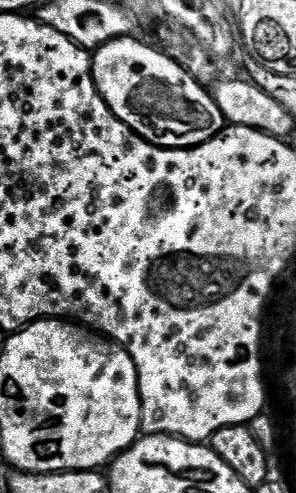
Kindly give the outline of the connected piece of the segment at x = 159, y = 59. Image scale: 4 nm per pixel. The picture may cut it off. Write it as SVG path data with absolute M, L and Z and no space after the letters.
M136 38L115 39L102 45L92 55L92 76L106 105L132 130L133 135L140 136L155 147L197 147L217 138L226 124L222 109L218 109L211 90L205 84L199 83L189 71L182 69L182 65L175 63L169 55L164 54L159 46L151 42L143 43Z

